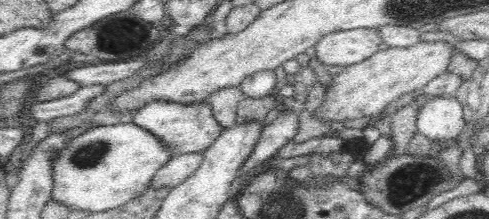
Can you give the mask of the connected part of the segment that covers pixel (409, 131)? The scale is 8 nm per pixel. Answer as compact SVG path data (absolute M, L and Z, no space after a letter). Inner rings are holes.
M419 95L406 107L391 115L391 140L395 155L401 156L408 151L408 144L417 133L417 115L421 107L437 97L441 96Z

